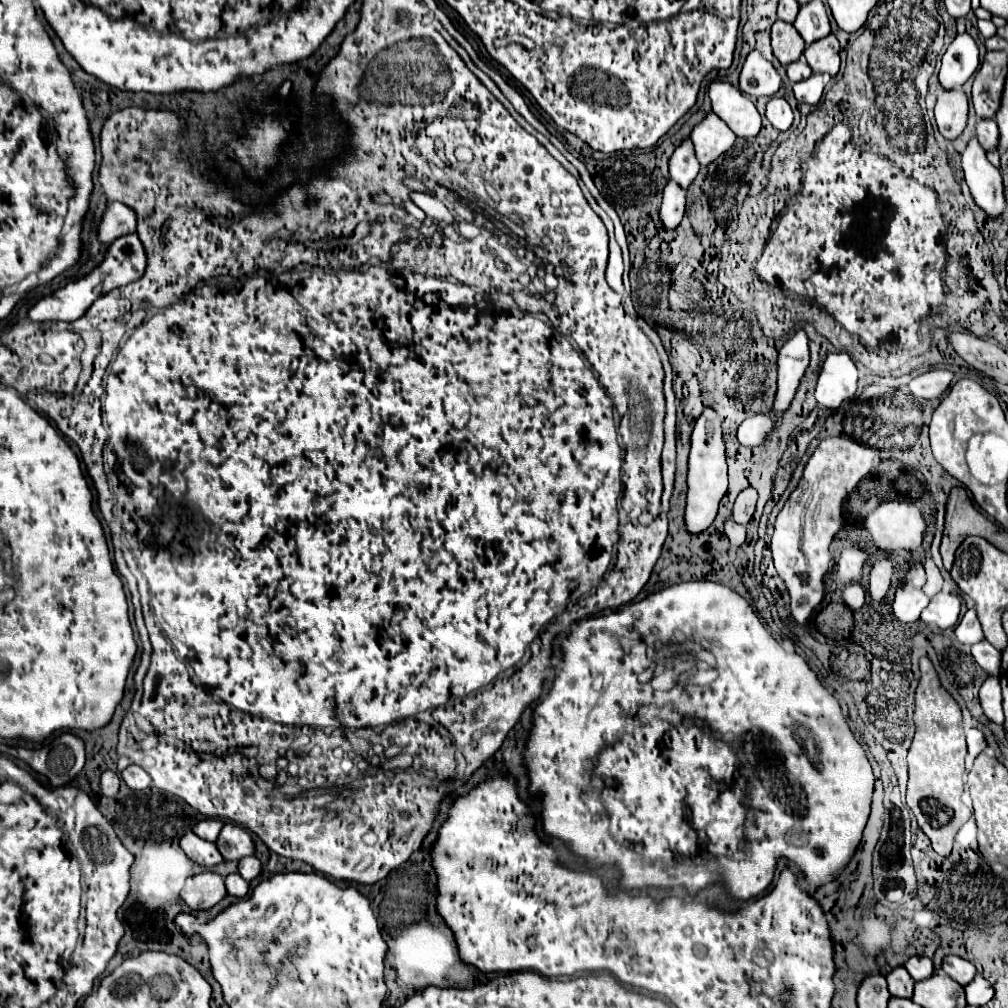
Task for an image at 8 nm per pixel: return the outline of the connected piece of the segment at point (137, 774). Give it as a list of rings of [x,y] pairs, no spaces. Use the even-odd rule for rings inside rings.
[[[130,765],[130,767],[126,767],[126,769],[120,773],[120,777],[122,777],[124,783],[126,783],[130,789],[134,789],[134,791],[148,789],[150,783],[152,783],[150,775],[148,775],[142,767],[138,767],[138,765]]]

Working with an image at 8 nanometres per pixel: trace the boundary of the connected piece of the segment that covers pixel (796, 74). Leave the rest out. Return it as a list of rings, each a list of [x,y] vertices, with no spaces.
[[[804,57],[798,59],[798,61],[794,61],[794,63],[790,63],[790,65],[786,67],[786,71],[788,71],[788,77],[790,77],[792,83],[798,83],[798,81],[808,79],[808,77],[812,75],[812,69],[810,69],[810,65],[806,63]]]

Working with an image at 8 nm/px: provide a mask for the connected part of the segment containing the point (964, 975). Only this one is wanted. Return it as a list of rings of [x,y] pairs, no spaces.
[[[946,955],[944,961],[942,961],[942,969],[954,981],[958,981],[962,987],[968,985],[974,979],[974,975],[976,975],[976,967],[970,961],[966,961],[966,959],[958,957],[958,955]]]

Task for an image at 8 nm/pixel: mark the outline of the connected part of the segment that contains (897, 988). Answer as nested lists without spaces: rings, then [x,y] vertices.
[[[896,967],[892,969],[888,975],[888,989],[894,997],[912,997],[914,991],[914,979],[908,975],[908,971],[904,967]]]

